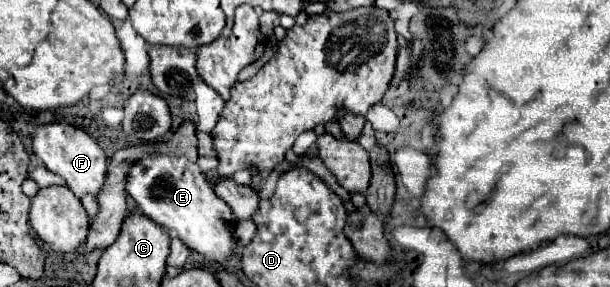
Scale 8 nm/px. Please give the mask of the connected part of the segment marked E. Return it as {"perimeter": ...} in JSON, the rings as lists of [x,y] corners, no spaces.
{"perimeter":[[[167,156],[141,158],[129,170],[127,192],[145,216],[183,240],[189,250],[221,266],[233,260],[235,216],[231,214],[229,204],[215,194],[213,186],[207,182],[197,164]]]}

